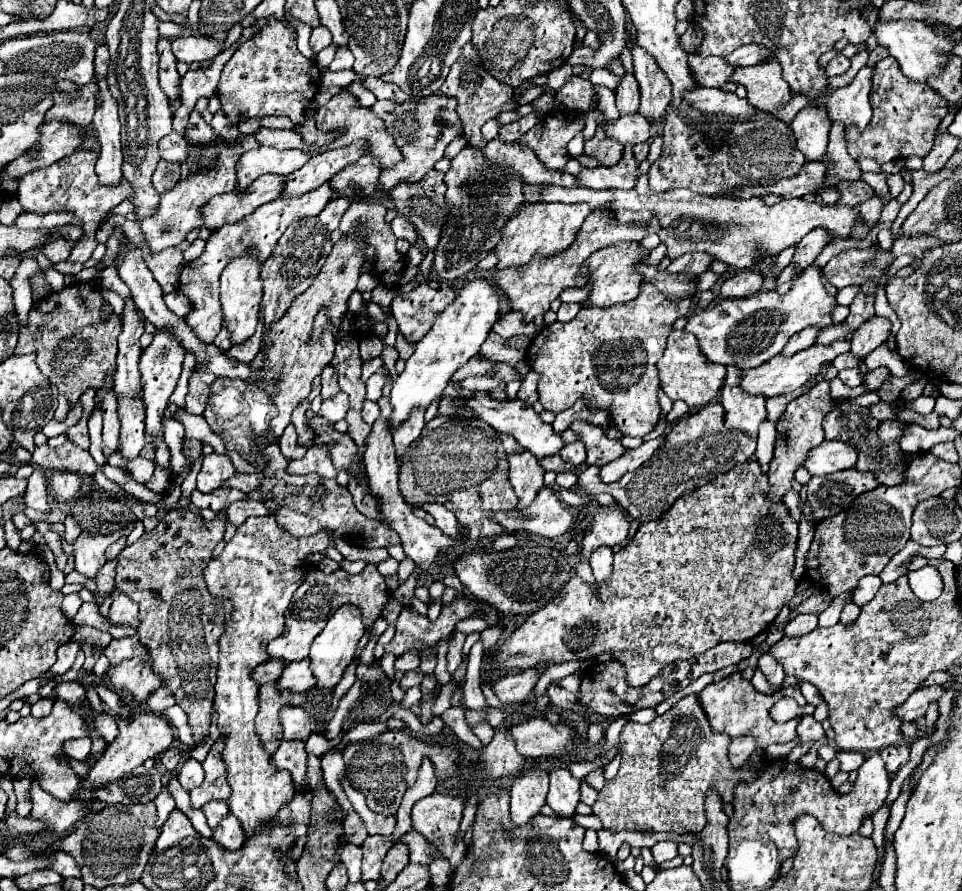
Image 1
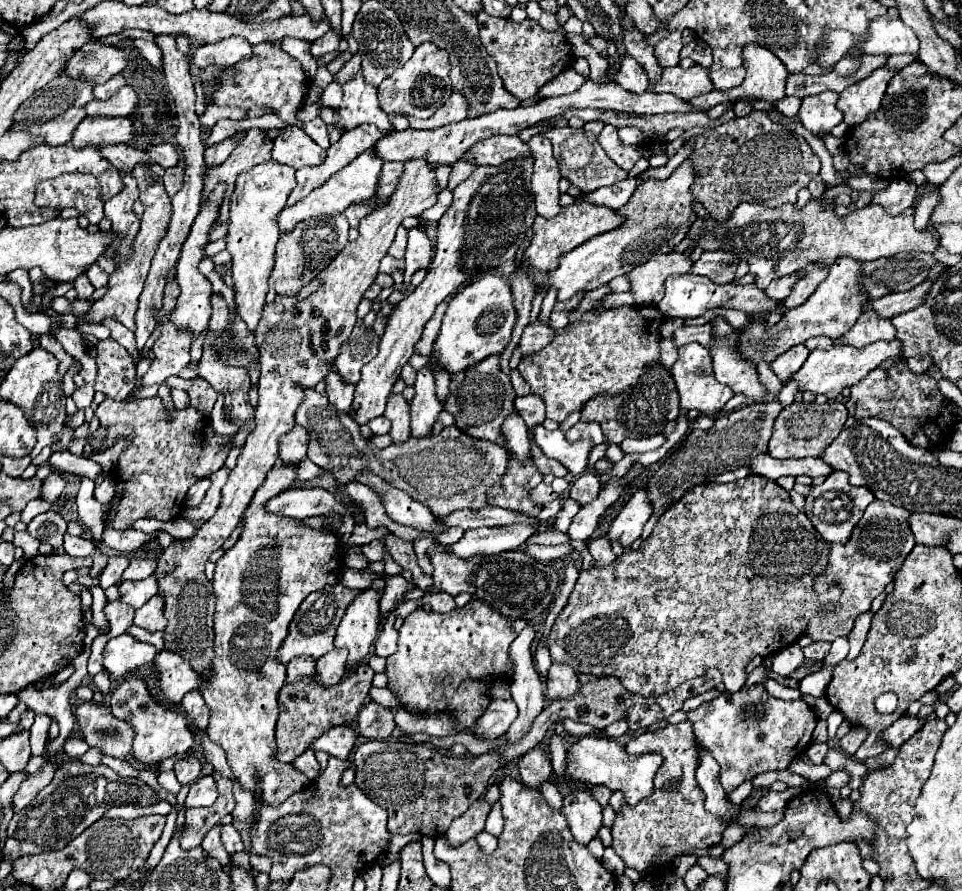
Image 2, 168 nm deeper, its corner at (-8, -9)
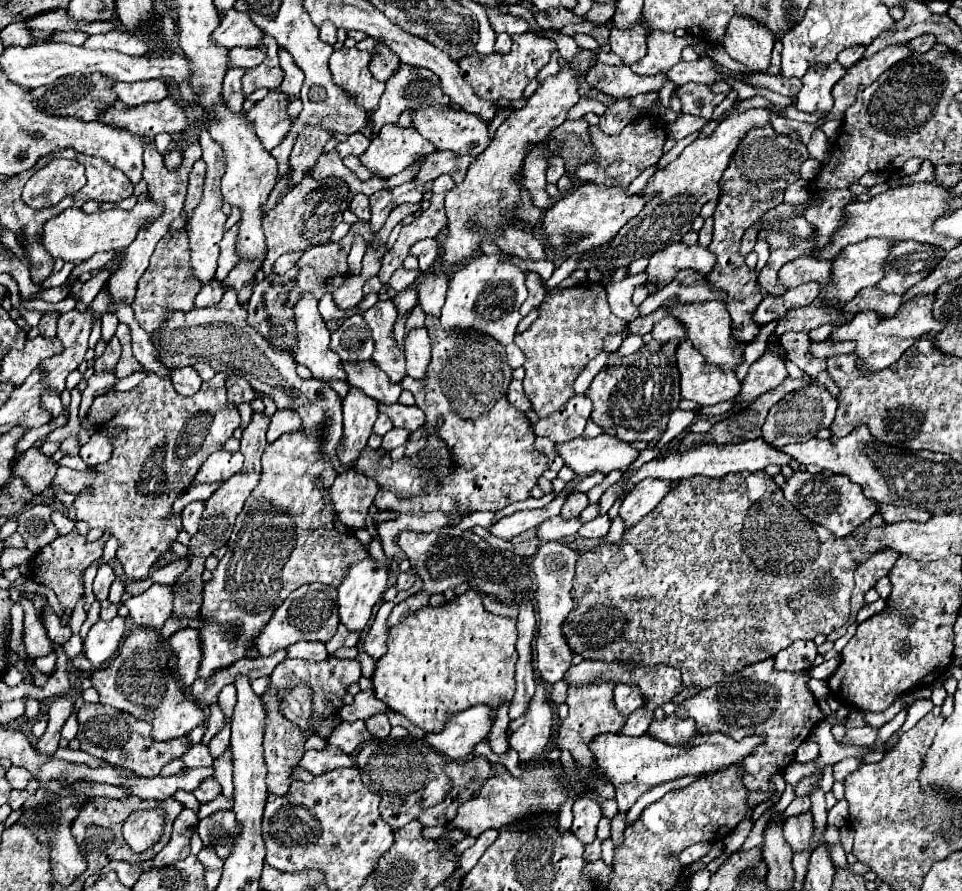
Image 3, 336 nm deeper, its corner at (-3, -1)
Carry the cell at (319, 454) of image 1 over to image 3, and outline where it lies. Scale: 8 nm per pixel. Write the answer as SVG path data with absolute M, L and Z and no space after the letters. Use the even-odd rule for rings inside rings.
M394 427L382 438L381 447L385 450L393 450L399 446L402 446L410 436L410 432L403 428Z

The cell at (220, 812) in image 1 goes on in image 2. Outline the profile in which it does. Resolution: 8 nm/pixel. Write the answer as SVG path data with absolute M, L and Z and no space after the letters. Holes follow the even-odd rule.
M214 826L214 828L206 834L206 838L204 838L204 842L202 842L200 846L202 846L202 850L204 850L206 856L216 858L216 860L220 862L220 866L222 866L224 870L228 870L230 856L228 856L228 852L224 850L224 844L222 844L222 840L220 840L220 826Z

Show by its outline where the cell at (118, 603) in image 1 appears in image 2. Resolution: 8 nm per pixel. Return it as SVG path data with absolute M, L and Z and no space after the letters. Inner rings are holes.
M160 594L152 596L142 608L136 610L134 624L148 630L148 632L158 632L166 628L166 618L164 618L164 598Z

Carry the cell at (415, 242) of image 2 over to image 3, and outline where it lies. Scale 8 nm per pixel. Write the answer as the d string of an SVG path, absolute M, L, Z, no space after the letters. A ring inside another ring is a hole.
M425 238L425 240L419 240L417 244L413 244L411 248L411 254L419 260L419 270L429 270L431 264L435 262L435 258L439 256L439 244L435 238Z

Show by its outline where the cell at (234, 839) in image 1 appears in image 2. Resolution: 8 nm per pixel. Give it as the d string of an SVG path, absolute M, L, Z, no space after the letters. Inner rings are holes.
M232 824L222 826L222 842L224 842L226 852L228 852L230 856L244 850L244 844L242 844L242 840L240 840L240 834L236 832L236 828L234 828Z

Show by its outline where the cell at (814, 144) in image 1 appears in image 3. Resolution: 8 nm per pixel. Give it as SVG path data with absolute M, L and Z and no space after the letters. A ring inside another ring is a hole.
M839 62L831 64L815 64L809 72L801 78L803 88L797 94L795 108L807 114L813 112L829 112L833 108L831 88L833 84L845 76L845 68Z

